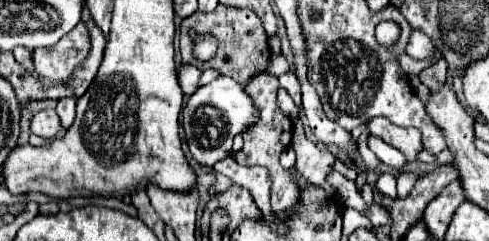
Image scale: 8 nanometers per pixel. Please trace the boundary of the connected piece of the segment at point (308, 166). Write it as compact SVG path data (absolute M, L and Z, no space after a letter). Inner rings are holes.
M300 122L294 124L294 140L292 148L296 150L296 162L298 162L298 172L300 176L308 178L310 182L322 184L330 196L336 196L338 190L332 188L326 178L334 170L334 156L328 150L318 150L316 144L312 144L304 136L304 128Z

